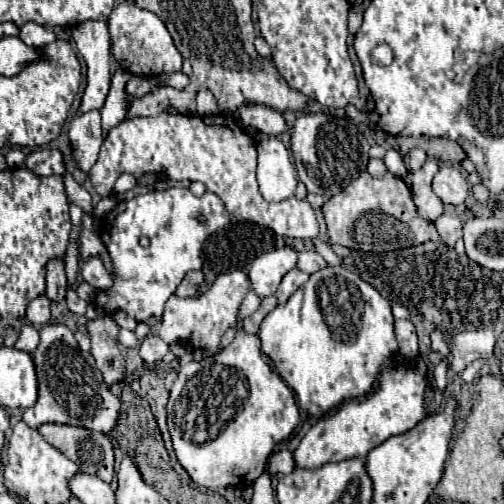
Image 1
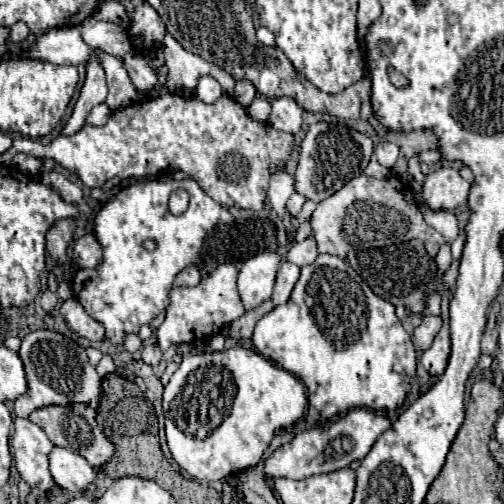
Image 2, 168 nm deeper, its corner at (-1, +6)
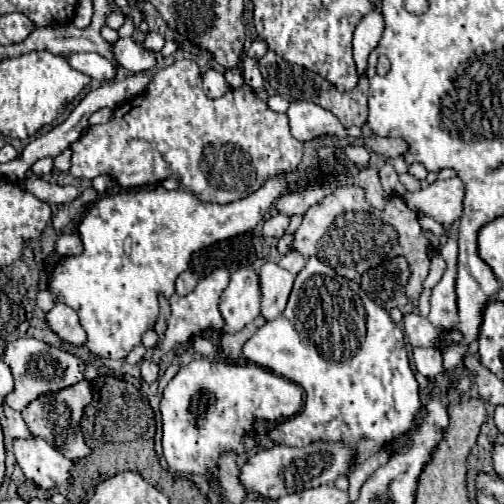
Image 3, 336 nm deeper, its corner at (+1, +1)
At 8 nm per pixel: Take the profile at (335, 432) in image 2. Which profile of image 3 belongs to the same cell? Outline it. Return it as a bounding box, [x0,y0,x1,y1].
[238,441,354,501]

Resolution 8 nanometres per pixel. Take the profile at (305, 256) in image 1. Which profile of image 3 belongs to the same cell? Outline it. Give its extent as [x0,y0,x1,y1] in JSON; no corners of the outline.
[278,251,306,273]

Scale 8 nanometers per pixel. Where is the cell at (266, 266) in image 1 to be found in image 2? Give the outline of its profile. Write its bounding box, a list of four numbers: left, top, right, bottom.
[238,252,282,310]

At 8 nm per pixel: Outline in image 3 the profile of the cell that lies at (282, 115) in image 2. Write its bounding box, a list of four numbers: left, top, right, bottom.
[288,101,358,141]

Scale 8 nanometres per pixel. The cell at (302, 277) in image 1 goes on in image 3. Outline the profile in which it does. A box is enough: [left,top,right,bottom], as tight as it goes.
[258,263,294,321]

